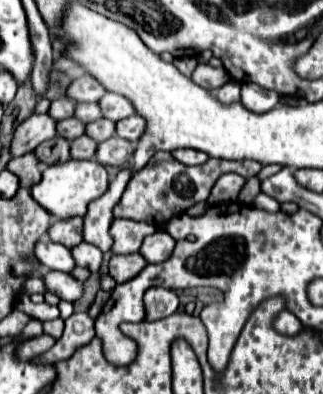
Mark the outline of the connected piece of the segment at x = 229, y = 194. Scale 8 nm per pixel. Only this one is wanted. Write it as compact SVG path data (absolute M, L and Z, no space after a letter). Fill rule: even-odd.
M226 173L222 175L212 189L212 195L208 199L208 205L218 205L218 203L228 203L228 201L236 201L242 187L244 187L246 179L236 175L236 173Z

